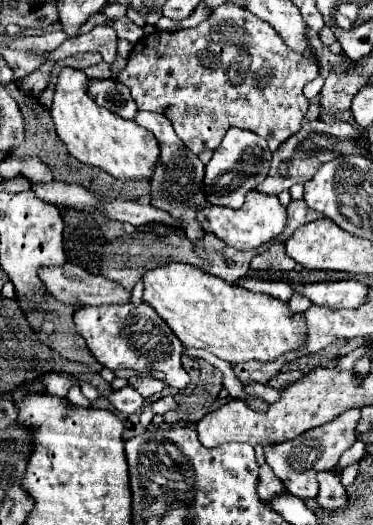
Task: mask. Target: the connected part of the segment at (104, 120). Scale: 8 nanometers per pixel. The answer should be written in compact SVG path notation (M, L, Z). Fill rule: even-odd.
M63 66L55 86L55 98L51 116L57 128L57 136L65 142L71 156L83 164L97 166L115 178L151 178L153 166L159 156L159 144L155 136L139 126L127 122L103 106L97 106L87 92L89 78L83 70Z

